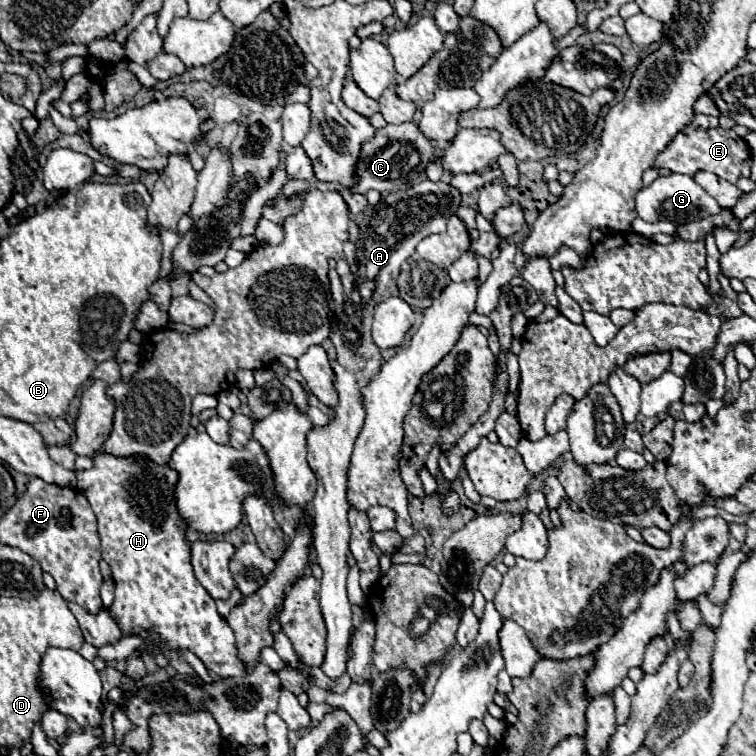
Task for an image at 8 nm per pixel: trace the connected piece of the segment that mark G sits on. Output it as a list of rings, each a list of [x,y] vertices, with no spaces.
[[[670,174],[670,176],[660,176],[658,180],[654,180],[650,186],[642,188],[636,194],[636,210],[638,210],[638,216],[646,222],[666,220],[680,226],[680,224],[688,224],[688,222],[718,214],[722,208],[690,176]]]

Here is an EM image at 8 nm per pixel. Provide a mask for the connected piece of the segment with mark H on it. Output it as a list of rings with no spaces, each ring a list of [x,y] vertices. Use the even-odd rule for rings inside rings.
[[[98,452],[94,456],[94,466],[90,470],[76,472],[76,480],[76,488],[86,494],[98,518],[102,558],[108,562],[116,584],[114,612],[110,608],[110,614],[114,614],[112,618],[124,636],[140,634],[146,638],[156,634],[160,638],[162,652],[188,648],[220,678],[244,676],[246,668],[236,656],[234,634],[226,620],[216,612],[212,596],[208,596],[192,572],[186,528],[180,524],[180,516],[176,512],[176,472],[172,472],[168,464],[152,464],[152,460],[120,460],[118,456]]]

